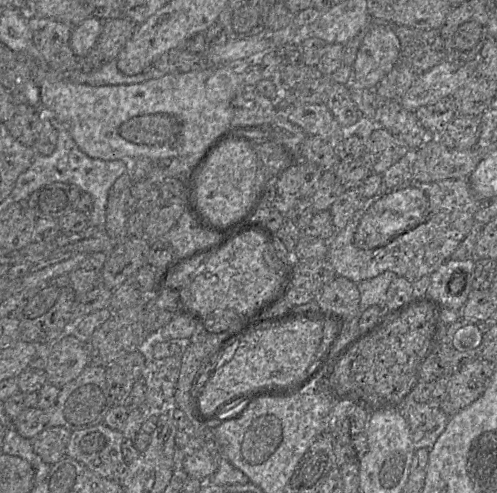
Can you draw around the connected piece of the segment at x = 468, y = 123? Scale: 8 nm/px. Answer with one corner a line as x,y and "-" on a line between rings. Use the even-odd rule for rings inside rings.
455,116
436,136
454,149
475,148
481,132
481,116

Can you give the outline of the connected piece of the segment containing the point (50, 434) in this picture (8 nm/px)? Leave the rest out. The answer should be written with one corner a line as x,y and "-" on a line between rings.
46,426
32,438
34,452
48,465
67,457
71,431
60,426

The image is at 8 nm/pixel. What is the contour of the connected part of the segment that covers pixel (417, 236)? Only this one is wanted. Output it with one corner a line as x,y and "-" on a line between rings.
468,178
447,179
435,182
420,182
414,179
410,179
403,184
391,189
382,188
382,190
377,195
370,198
364,198
361,208
355,212
347,225
342,230
336,231
333,238
328,241
328,261
333,266
337,276
345,277
356,284
363,280
374,278
384,273
385,271
394,272
397,276
404,277
410,282
415,282
423,276
431,275
444,262
451,258
451,255
470,233
475,223
475,214
479,202
479,199
471,189

